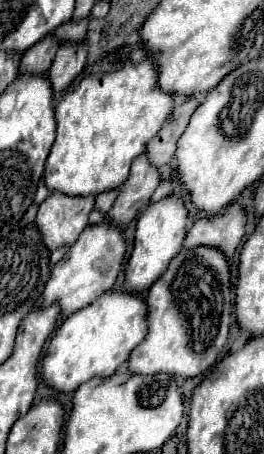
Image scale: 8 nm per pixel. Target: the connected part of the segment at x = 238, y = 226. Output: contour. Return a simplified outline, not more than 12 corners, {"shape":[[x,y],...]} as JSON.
{"shape":[[233,202],[227,212],[197,218],[185,248],[221,248],[233,256],[245,236],[247,214]]}

